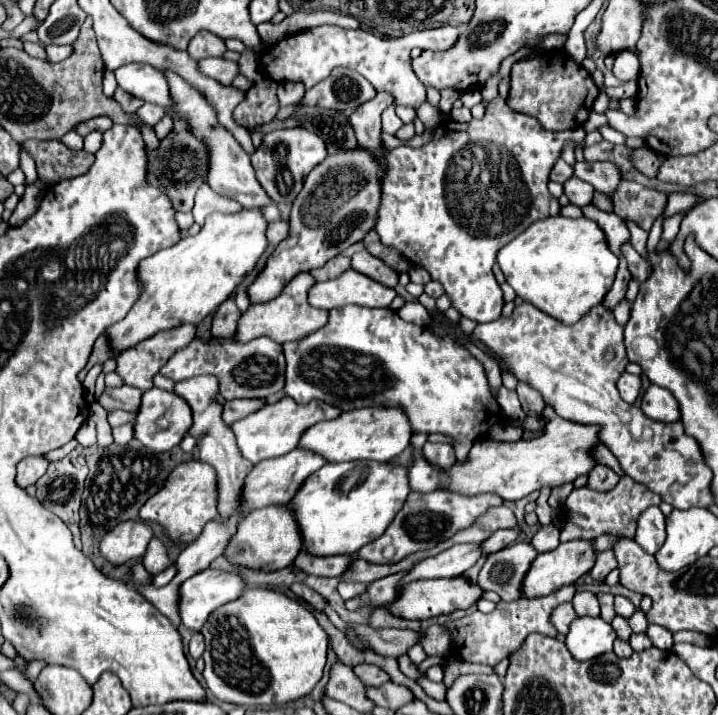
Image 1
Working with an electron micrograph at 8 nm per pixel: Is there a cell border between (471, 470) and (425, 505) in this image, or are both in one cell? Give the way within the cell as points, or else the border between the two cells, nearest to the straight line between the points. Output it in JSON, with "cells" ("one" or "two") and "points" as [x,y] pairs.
{"cells":"two","points":[[412,491],[424,495],[439,490],[467,496],[490,493],[501,496],[502,501],[504,501]]}

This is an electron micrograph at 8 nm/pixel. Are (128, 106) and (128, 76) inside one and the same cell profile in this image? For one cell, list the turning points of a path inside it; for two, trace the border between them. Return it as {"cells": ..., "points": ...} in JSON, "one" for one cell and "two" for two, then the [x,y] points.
{"cells":"two","points":[[118,87],[121,87],[125,92],[131,94],[131,96],[136,96],[137,98],[144,100],[146,103]]}

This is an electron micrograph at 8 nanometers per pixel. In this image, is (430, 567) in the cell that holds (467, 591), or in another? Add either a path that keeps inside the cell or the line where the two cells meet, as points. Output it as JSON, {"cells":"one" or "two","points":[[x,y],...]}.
{"cells":"two","points":[[397,596],[400,595],[402,589],[407,584],[410,584],[411,582],[417,580],[441,578],[449,579],[464,575]]}

